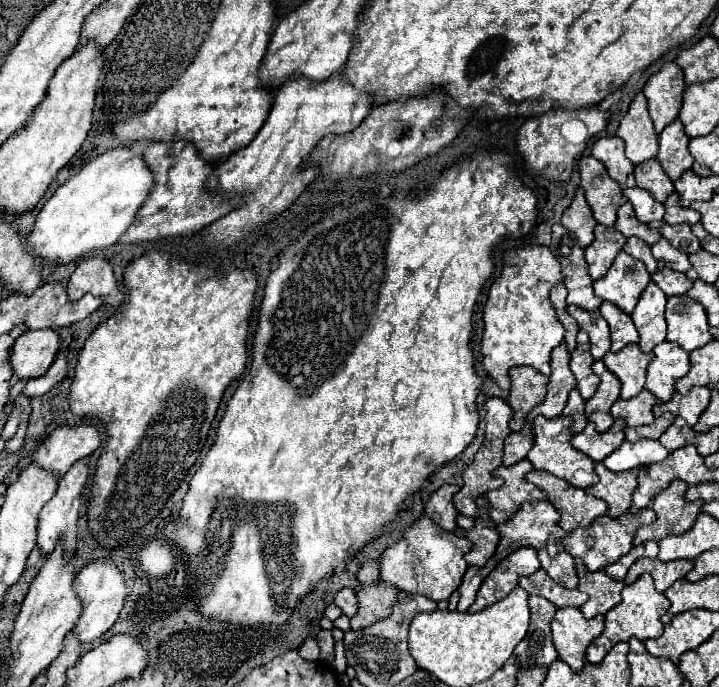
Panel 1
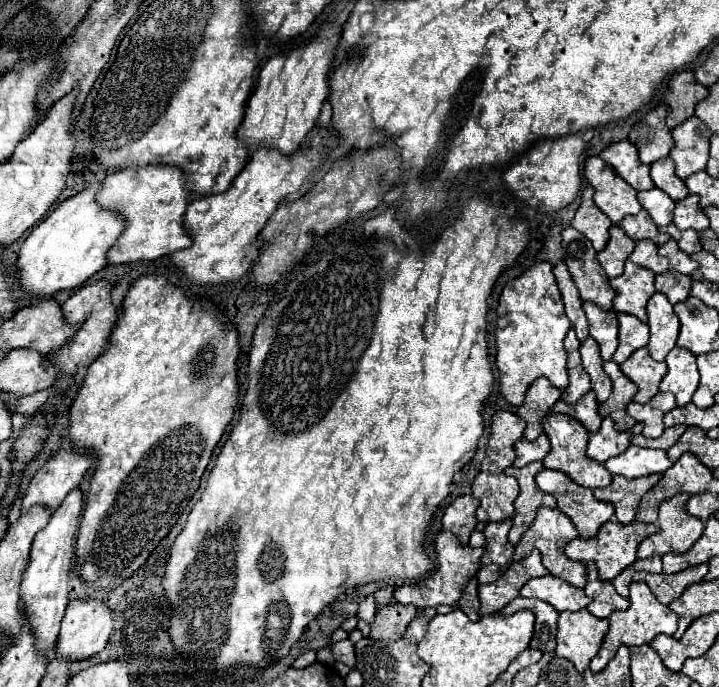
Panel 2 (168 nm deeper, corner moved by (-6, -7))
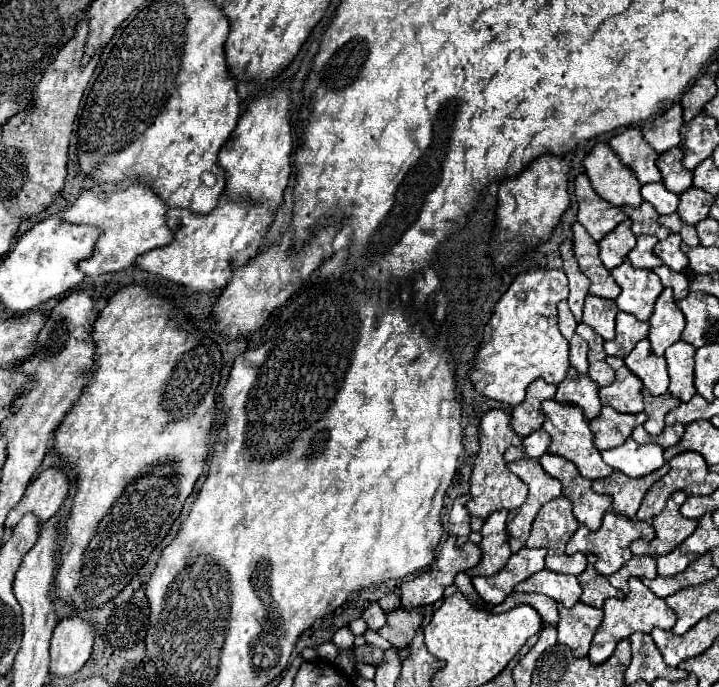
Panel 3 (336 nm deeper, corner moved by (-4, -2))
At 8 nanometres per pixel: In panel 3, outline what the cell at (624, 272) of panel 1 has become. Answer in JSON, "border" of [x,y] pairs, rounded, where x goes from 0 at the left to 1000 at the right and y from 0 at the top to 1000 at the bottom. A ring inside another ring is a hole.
{"border":[[[869,377],[866,386],[855,389],[850,400],[855,412],[864,418],[864,426],[855,435],[861,453],[878,456],[892,467],[900,467],[908,453],[911,435],[922,424],[917,403],[903,392],[880,389],[875,377]]]}

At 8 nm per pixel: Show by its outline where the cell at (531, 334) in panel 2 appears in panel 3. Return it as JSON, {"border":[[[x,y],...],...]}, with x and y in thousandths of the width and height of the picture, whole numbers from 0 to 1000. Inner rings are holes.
{"border":[[[736,392],[722,397],[691,438],[683,467],[675,476],[672,502],[661,523],[661,566],[708,590],[730,581],[730,566],[747,549],[777,560],[791,540],[791,499],[777,482],[775,441],[789,435],[789,403],[780,392]]]}

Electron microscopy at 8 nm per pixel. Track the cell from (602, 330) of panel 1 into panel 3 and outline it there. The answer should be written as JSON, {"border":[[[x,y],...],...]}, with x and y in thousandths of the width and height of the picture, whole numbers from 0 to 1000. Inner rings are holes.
{"border":[[[816,429],[811,470],[816,470],[828,485],[833,485],[841,496],[855,491],[855,459],[858,444],[850,435],[836,435],[828,429]]]}

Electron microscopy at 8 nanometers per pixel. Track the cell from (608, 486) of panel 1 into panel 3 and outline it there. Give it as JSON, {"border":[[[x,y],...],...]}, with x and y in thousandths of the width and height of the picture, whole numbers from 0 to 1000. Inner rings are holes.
{"border":[[[922,677],[919,683],[903,689],[903,691],[892,694],[892,697],[875,697],[864,686],[853,686],[841,697],[828,697],[825,700],[825,715],[850,721],[850,726],[853,726],[853,747],[880,755],[886,741],[889,741],[889,735],[892,735],[892,726],[894,726],[897,715],[914,697],[919,697],[928,686],[930,686],[930,677]]]}

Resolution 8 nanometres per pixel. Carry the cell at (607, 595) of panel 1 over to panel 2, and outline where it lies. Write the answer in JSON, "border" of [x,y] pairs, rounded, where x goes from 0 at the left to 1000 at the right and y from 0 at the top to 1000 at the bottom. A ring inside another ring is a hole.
{"border":[[[816,818],[816,853],[814,853],[814,865],[822,870],[816,888],[825,894],[825,897],[833,897],[833,900],[844,900],[850,891],[855,888],[869,888],[875,882],[875,873],[861,868],[853,856],[850,847],[839,847],[833,844],[830,838],[830,824],[828,818]]]}

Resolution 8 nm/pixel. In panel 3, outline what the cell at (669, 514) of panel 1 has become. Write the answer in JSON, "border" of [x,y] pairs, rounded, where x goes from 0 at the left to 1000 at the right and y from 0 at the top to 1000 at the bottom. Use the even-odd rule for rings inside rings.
{"border":[[[950,715],[936,718],[930,723],[925,741],[908,753],[911,767],[911,785],[908,787],[880,787],[878,802],[880,808],[925,808],[936,802],[942,793],[947,793],[969,767],[967,755],[953,755],[944,747],[947,726],[953,729],[955,721]]]}

